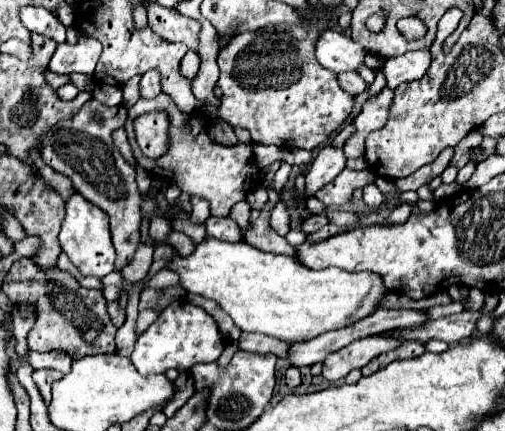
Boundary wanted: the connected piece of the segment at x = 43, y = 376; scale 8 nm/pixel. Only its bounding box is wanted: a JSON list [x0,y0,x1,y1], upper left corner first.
[34,370,62,404]

